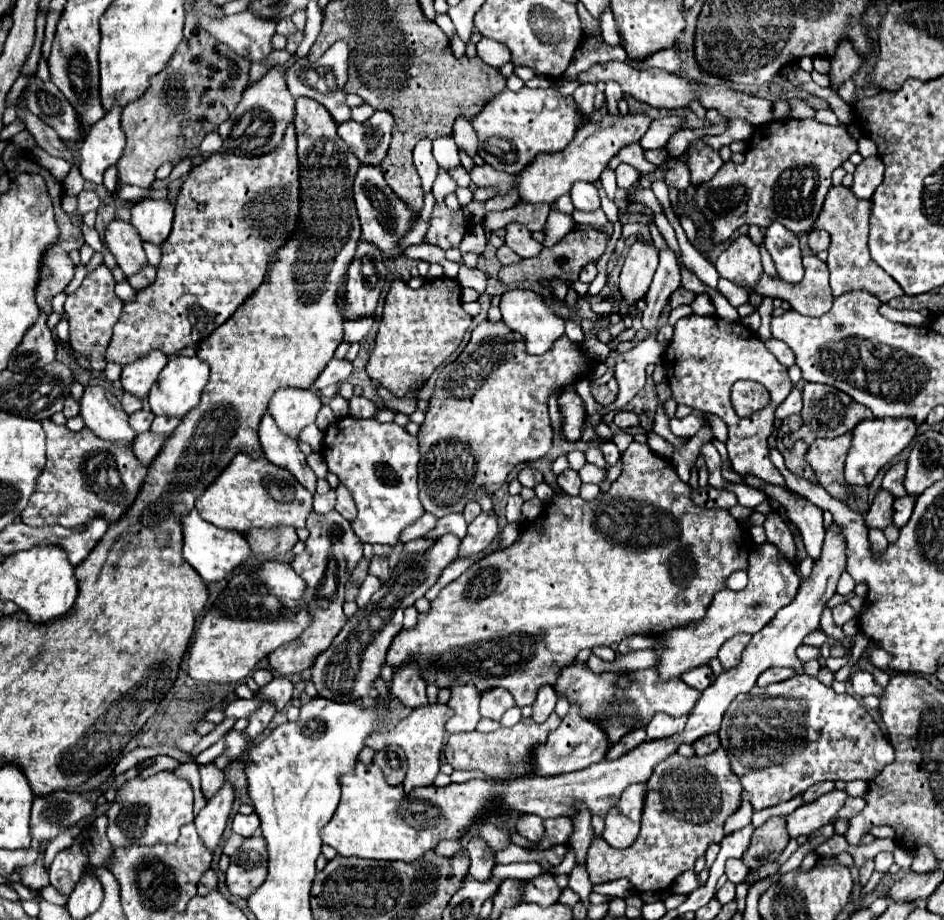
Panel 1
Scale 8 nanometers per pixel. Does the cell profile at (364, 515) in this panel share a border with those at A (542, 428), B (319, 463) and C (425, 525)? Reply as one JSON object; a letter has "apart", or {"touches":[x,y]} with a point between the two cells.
{"A":{"touches":[417,475]},"B":{"touches":[326,462]},"C":{"touches":[410,525]}}

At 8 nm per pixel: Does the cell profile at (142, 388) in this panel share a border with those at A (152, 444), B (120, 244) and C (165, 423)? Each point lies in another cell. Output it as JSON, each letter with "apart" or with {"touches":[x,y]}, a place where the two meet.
{"A":"apart","B":"apart","C":"apart"}

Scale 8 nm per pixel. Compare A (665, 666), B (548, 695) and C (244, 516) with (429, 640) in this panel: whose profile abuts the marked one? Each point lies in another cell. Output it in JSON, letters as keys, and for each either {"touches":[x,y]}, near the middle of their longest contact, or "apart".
{"A":{"touches":[692,620]},"B":{"touches":[538,691]},"C":"apart"}

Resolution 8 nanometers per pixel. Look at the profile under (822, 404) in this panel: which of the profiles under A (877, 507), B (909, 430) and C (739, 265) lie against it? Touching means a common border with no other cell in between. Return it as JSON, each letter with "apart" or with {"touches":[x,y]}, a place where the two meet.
{"A":"apart","B":{"touches":[860,421]},"C":"apart"}

